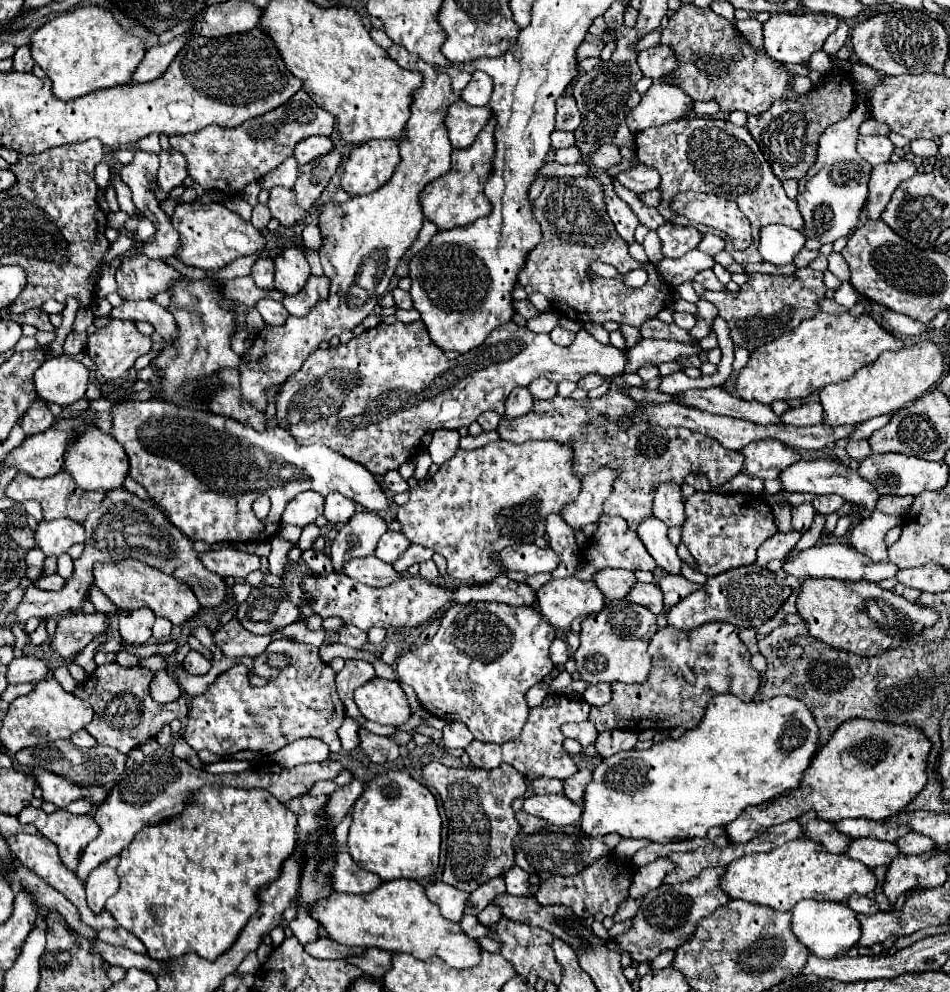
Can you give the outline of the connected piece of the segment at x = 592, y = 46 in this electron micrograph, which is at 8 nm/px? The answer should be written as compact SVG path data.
M587 35L585 41L583 41L583 45L581 45L581 49L579 49L579 57L577 57L577 59L581 61L581 59L585 59L585 57L599 57L601 49L603 49L601 39L595 37L595 35Z

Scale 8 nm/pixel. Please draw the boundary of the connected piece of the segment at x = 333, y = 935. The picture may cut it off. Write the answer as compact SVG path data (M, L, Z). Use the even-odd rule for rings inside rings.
M393 879L361 895L333 891L327 899L311 905L309 915L319 921L329 939L343 945L379 947L423 961L439 957L453 969L471 969L479 961L477 941L465 937L457 923L445 921L441 913L437 913L437 907L425 897L425 889L413 879Z

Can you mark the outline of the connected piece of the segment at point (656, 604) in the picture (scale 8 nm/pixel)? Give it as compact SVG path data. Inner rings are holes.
M635 583L631 587L631 591L627 593L627 599L631 603L643 605L647 607L651 613L659 615L663 611L663 597L661 597L661 589L657 589L655 583Z

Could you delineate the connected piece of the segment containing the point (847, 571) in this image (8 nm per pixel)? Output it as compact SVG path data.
M829 543L829 545L815 545L815 547L799 551L795 557L783 561L783 571L787 575L797 577L799 581L805 581L805 579L841 579L841 581L851 581L851 583L853 581L879 583L881 579L895 577L899 569L889 561L883 565L873 565L873 561L869 561L869 557L865 557L863 553L859 553L851 545Z

